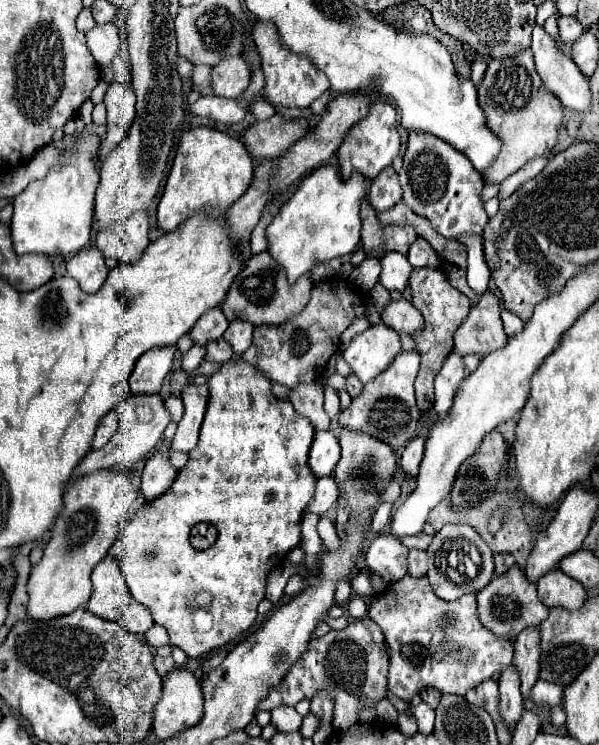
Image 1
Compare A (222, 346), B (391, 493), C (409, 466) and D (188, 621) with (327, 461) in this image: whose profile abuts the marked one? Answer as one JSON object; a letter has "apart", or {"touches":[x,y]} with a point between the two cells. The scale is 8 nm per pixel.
{"A":"apart","B":"apart","C":"apart","D":{"touches":[307,456]}}

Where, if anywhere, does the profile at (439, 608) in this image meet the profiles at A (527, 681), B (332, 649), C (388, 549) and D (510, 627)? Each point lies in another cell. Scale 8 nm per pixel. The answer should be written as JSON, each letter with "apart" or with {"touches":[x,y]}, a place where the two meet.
{"A":{"touches":[511,655]},"B":{"touches":[386,646]},"C":{"touches":[397,580]},"D":{"touches":[484,624]}}

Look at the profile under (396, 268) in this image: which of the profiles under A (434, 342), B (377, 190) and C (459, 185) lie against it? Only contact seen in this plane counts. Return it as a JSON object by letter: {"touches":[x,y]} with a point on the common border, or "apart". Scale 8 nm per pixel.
{"A":{"touches":[409,276]},"B":"apart","C":"apart"}

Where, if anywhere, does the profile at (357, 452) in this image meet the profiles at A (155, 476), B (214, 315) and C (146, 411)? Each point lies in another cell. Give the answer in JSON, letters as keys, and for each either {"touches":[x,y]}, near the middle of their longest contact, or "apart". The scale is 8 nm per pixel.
{"A":"apart","B":"apart","C":"apart"}

